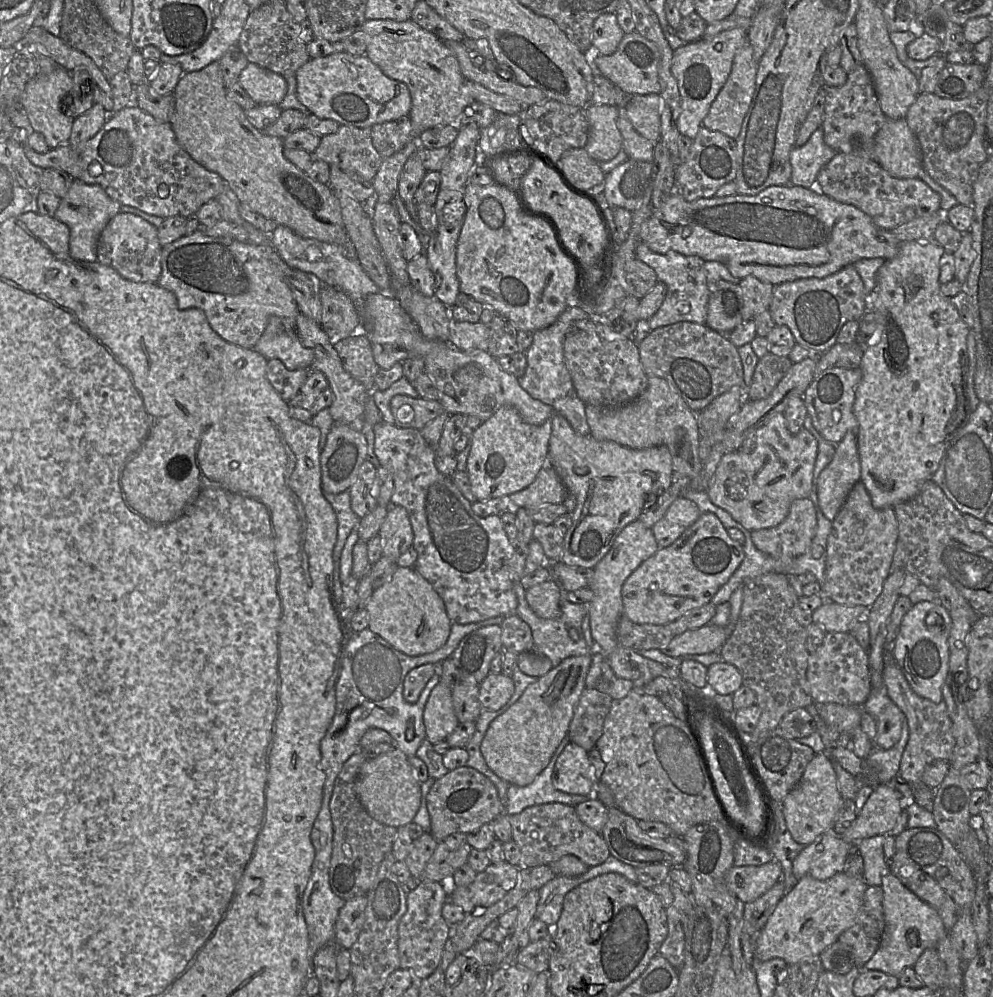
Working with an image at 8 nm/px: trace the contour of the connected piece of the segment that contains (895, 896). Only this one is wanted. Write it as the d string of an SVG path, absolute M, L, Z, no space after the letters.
M893 874L883 876L881 888L885 928L877 951L864 965L863 970L878 970L898 979L905 968L913 968L924 950L936 948L937 943L949 935L949 931L938 912L904 886Z

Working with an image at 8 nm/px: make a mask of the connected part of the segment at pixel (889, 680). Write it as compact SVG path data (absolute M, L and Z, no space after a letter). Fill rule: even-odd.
M884 644L884 669L883 669L884 684L887 689L890 699L901 709L908 722L909 738L904 749L899 770L899 778L906 782L913 791L913 802L917 805L931 811L934 800L934 790L925 785L922 781L922 775L925 768L932 764L934 761L945 760L949 762L953 755L955 747L955 738L952 732L952 721L949 716L947 706L942 700L940 703L934 703L931 700L918 696L909 685L908 681L903 674L903 671L898 666L893 653L891 651L885 651Z

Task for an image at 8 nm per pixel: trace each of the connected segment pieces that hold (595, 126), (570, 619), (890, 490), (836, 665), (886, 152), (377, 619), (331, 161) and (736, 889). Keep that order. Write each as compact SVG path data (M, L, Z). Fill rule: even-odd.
M588 104L588 140L584 149L597 162L612 160L623 149L623 139L617 126L619 108L614 105Z
M514 582L514 591L518 599L517 615L527 623L533 635L533 651L547 656L552 666L558 666L564 659L573 656L585 655L591 652L587 645L582 629L582 621L588 612L588 603L572 603L567 599L568 591L560 587L560 608L561 616L556 619L543 619L538 617L530 608L526 601L526 590L522 587L520 582Z
M905 241L900 245L900 249L895 257L886 260L876 275L876 286L870 297L870 309L877 315L877 328L875 344L864 347L863 356L860 363L861 381L855 390L855 401L853 413L858 422L857 428L857 449L860 459L862 481L871 497L874 508L884 509L896 506L917 495L924 484L932 480L934 473L939 468L942 458L948 449L951 441L958 432L965 427L972 414L970 402L964 401L964 391L967 381L967 335L970 329L961 319L956 307L949 297L942 294L939 281L941 258L946 250L939 243L934 241Z
M826 632L820 646L809 654L806 683L815 703L862 706L871 691L868 654L850 632Z
M905 118L888 119L878 130L874 137L874 157L883 169L896 178L919 178L919 172L924 170L921 147Z
M398 567L389 581L373 591L365 609L369 615L368 628L408 656L420 656L435 652L445 645L450 635L452 622L448 617L442 598L414 567Z
M340 126L335 133L322 136L319 146L311 155L312 160L325 161L329 165L339 167L347 174L357 174L366 181L373 180L384 160L373 146L371 127Z
M779 862L760 866L733 866L725 875L728 889L743 903L749 903L767 892L783 878Z

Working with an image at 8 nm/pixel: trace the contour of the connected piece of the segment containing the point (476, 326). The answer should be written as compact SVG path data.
M454 319L450 322L448 342L461 350L488 349L490 339L489 325L481 321L476 323L459 322Z

